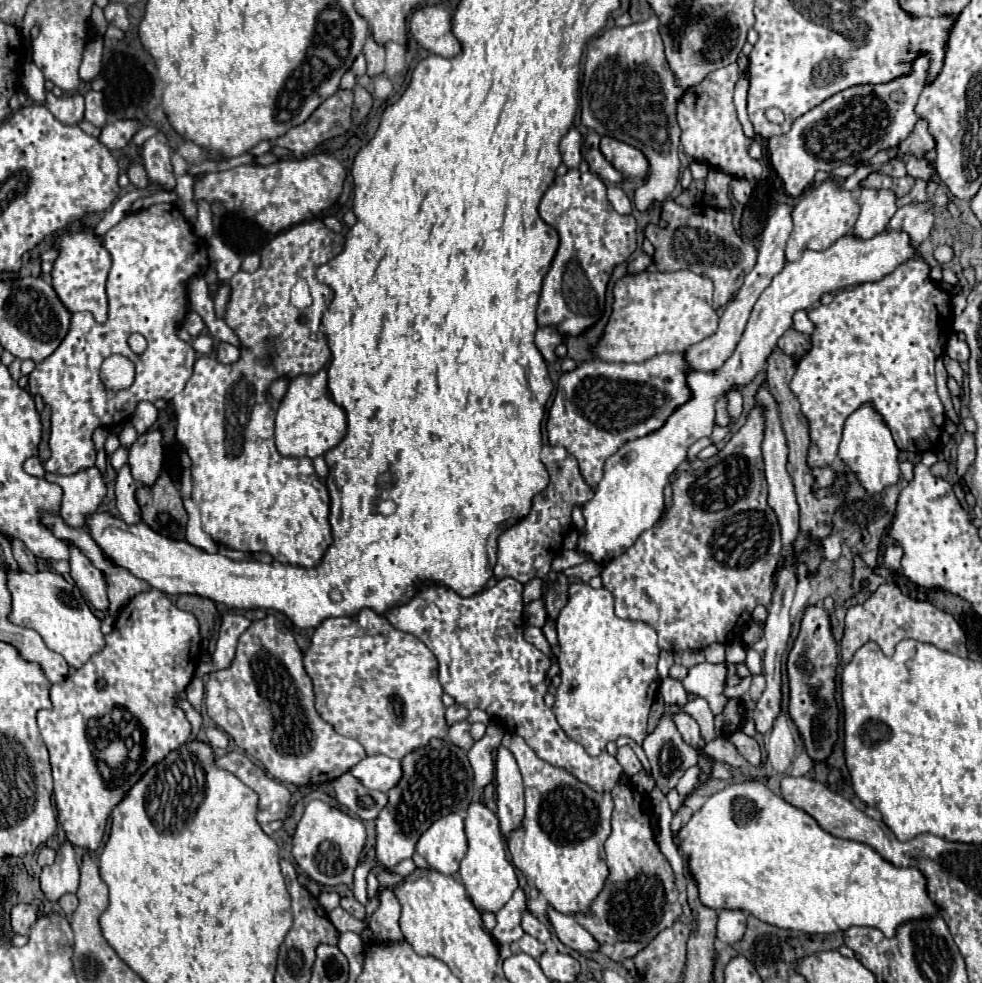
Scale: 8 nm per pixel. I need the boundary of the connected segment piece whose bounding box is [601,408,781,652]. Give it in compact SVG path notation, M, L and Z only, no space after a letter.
M753 408L751 414L747 416L745 426L733 434L733 438L725 444L721 452L707 460L695 460L689 470L679 472L677 480L673 482L673 504L665 516L663 522L655 524L651 530L643 532L639 540L621 556L613 558L601 572L603 586L615 596L615 614L619 618L629 618L629 620L641 620L649 624L657 636L659 636L659 648L669 650L669 652L679 652L679 650L703 650L709 644L721 642L733 642L743 628L751 622L751 612L755 606L771 604L771 594L773 594L773 572L777 570L777 564L781 562L781 534L779 534L779 524L775 512L767 504L767 484L765 484L765 472L763 472L763 456L761 456L761 442L763 442L763 430L765 430L765 420L759 408Z

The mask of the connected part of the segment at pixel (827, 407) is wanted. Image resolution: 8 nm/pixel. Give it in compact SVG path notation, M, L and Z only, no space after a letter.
M907 260L883 280L853 286L835 294L829 306L819 304L807 310L809 320L815 324L811 348L797 364L789 388L801 404L801 412L809 420L809 468L833 464L845 420L863 404L871 404L883 416L883 422L891 430L899 450L925 454L937 448L945 426L945 412L935 388L935 360L943 354L947 342L947 304L949 320L953 318L953 312L949 294L931 282L929 270L931 268L925 260Z

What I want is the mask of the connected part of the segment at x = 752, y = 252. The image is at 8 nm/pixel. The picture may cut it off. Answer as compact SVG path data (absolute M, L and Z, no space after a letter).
M673 200L665 202L665 220L667 228L659 228L659 224L647 224L645 236L649 236L655 246L653 262L659 272L677 272L691 270L715 284L713 306L723 308L741 288L745 274L751 272L757 260L757 250L751 244L745 244L743 238L735 232L731 222L731 212L723 212L711 208L707 204L697 204L691 208L683 208Z

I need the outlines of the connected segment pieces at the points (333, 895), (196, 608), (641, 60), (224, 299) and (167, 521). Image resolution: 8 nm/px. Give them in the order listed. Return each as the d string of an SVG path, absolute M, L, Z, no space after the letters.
M323 891L318 896L319 904L327 913L340 905L340 899L340 895L334 891Z
M181 594L177 598L177 606L181 610L189 610L197 616L199 620L199 628L201 628L201 636L209 638L209 632L213 632L215 628L215 618L217 618L217 606L213 600L203 598L203 596L195 596L195 594Z
M655 14L645 22L605 30L587 44L581 86L581 122L599 136L621 140L647 156L651 172L647 184L635 194L635 206L639 210L647 210L655 200L665 200L677 184L681 168L677 156L681 130L675 118L679 96L683 96L683 88L675 82L665 60L659 20Z
M222 284L218 288L216 297L214 297L215 313L218 318L223 318L226 304L229 300L231 293L230 286L228 284Z
M161 474L153 486L139 486L137 504L141 506L143 522L155 532L173 540L185 538L187 512L175 482L167 474Z

